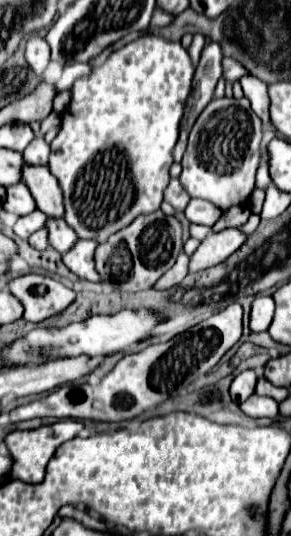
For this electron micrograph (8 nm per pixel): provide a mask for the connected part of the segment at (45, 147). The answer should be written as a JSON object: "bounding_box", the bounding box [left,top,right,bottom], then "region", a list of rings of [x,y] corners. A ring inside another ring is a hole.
{"bounding_box":[23,134,49,166],"region":[[[37,134],[31,140],[31,144],[23,150],[23,160],[27,164],[43,164],[43,166],[47,164],[47,160],[49,160],[49,144],[43,140],[41,134]]]}

